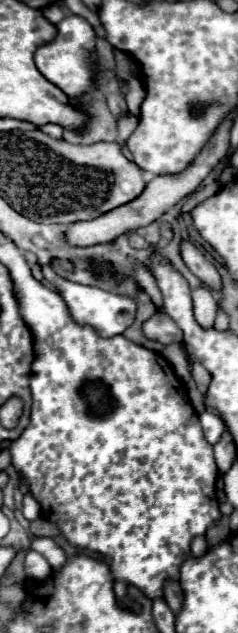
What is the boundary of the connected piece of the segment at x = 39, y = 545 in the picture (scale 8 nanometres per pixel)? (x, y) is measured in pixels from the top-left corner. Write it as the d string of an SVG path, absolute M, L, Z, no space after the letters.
M36 537L36 539L32 541L32 549L38 551L38 553L42 553L42 555L48 559L48 563L50 563L50 567L52 567L54 571L60 571L62 565L66 563L64 551L62 551L50 537Z

